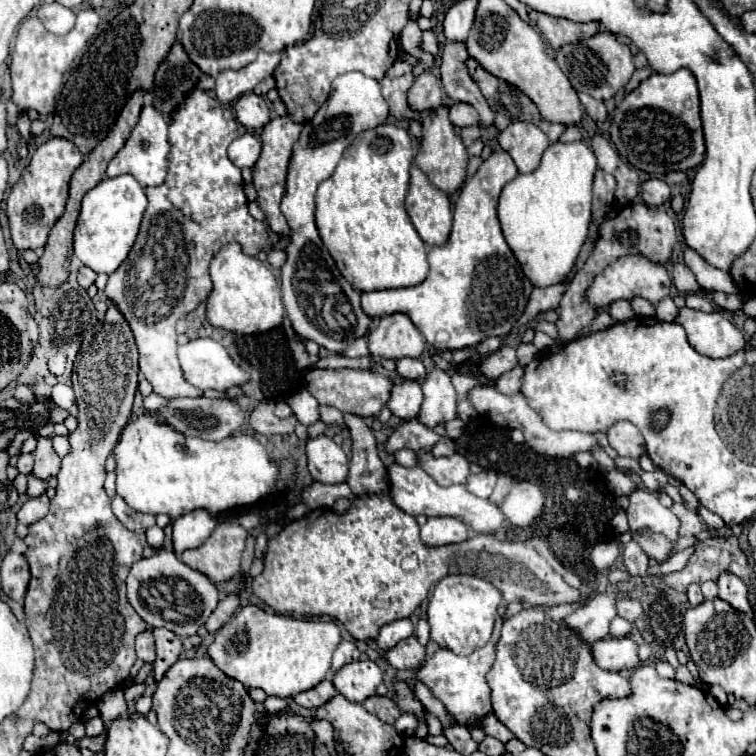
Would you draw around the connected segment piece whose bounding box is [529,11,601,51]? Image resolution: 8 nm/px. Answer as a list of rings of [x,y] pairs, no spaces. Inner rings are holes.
[[[529,11],[529,17],[555,51],[559,47],[567,45],[567,43],[585,41],[585,39],[589,39],[595,33],[601,31],[599,23],[595,23],[595,21],[575,23],[575,21],[561,19],[561,17],[551,17],[551,15],[545,15],[545,13],[539,13],[539,11]]]

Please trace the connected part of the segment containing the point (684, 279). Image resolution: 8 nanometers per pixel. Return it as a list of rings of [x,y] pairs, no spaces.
[[[675,263],[673,279],[675,279],[675,287],[681,293],[699,293],[699,289],[701,289],[695,275],[691,273],[691,269],[687,265],[683,265],[683,263]]]

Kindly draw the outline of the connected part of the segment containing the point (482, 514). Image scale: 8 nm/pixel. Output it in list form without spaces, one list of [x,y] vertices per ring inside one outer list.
[[[395,463],[389,467],[389,483],[391,483],[393,503],[413,517],[417,517],[417,515],[425,515],[425,517],[449,515],[449,517],[461,519],[475,533],[497,533],[507,523],[503,511],[489,499],[471,495],[465,485],[441,487],[421,467],[403,467],[403,465]]]

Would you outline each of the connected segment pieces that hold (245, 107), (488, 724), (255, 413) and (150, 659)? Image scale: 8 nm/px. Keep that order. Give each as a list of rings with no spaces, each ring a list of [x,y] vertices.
[[[245,93],[235,101],[235,119],[243,127],[261,129],[271,119],[271,107],[265,97],[255,93]]]
[[[487,713],[485,717],[481,717],[481,719],[477,721],[477,725],[483,729],[485,735],[491,735],[491,737],[503,741],[503,743],[509,741],[509,739],[513,739],[513,733],[511,733],[501,721],[497,721],[497,717],[495,717],[493,713]]]
[[[261,401],[251,411],[249,423],[261,435],[275,435],[275,433],[293,433],[297,421],[295,421],[295,417],[287,417],[287,419],[275,417],[275,413],[269,407],[269,403],[267,401]]]
[[[147,629],[145,633],[137,635],[135,639],[135,651],[137,651],[137,657],[143,661],[143,663],[155,663],[155,639],[151,635],[151,631]]]

